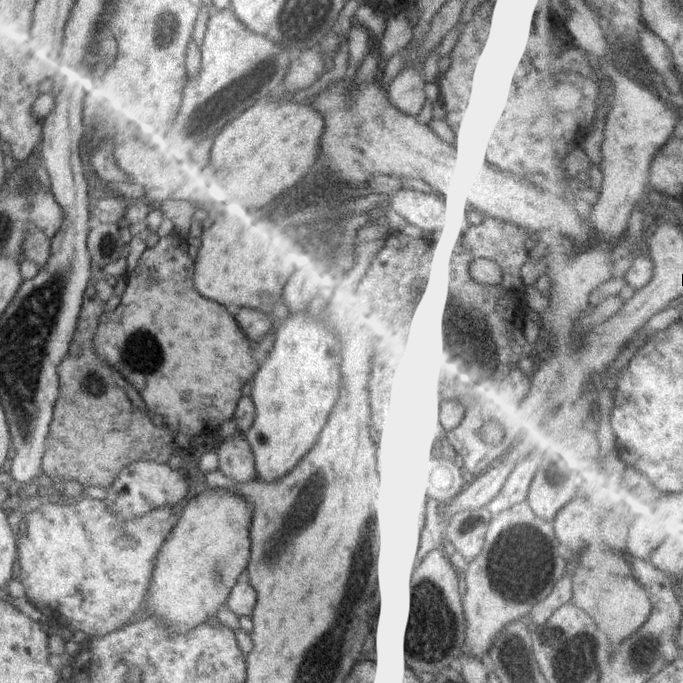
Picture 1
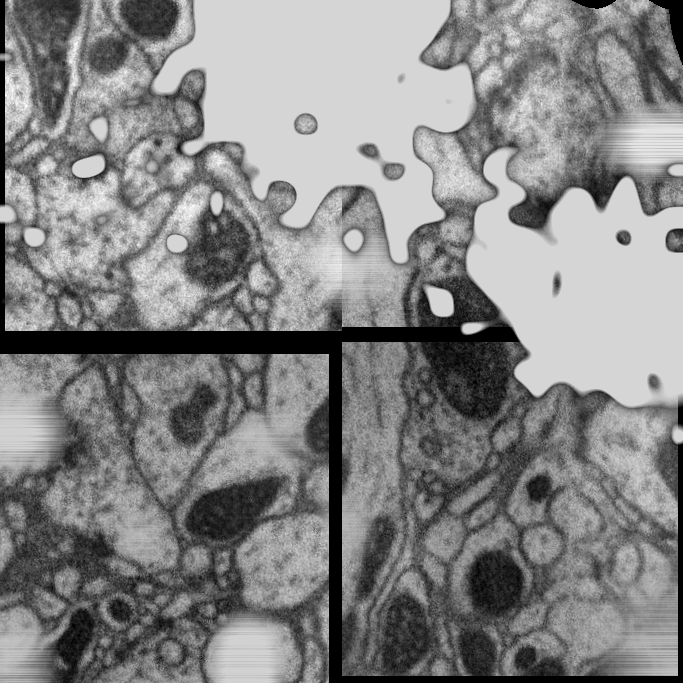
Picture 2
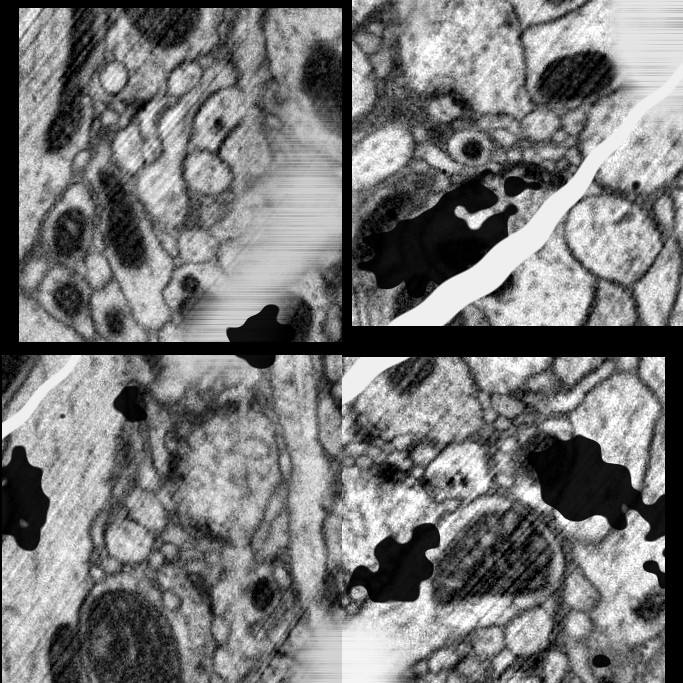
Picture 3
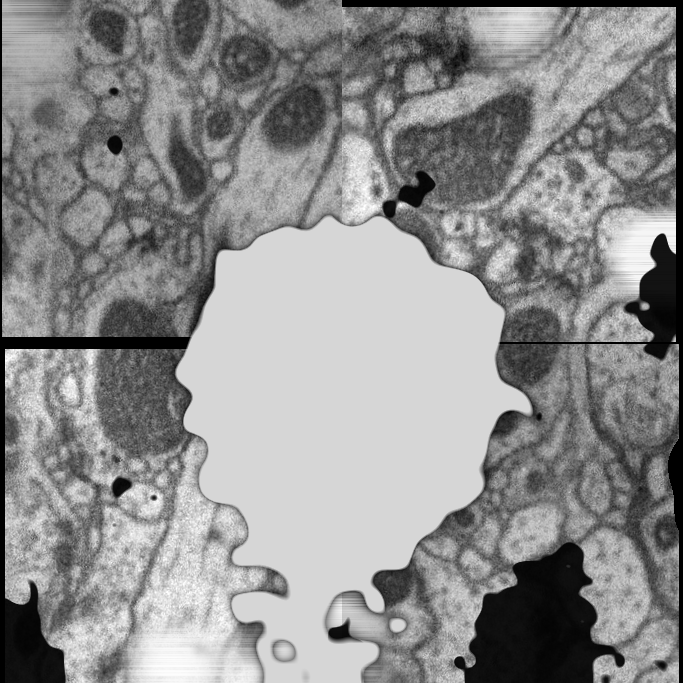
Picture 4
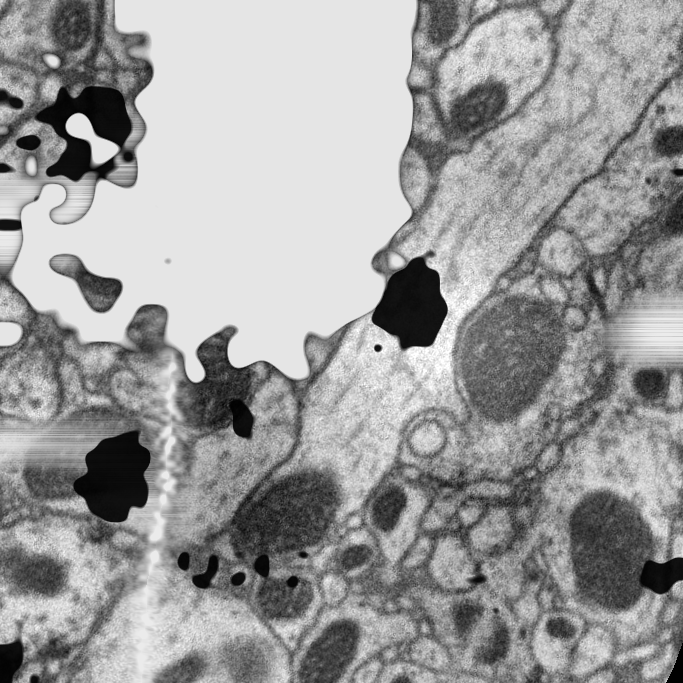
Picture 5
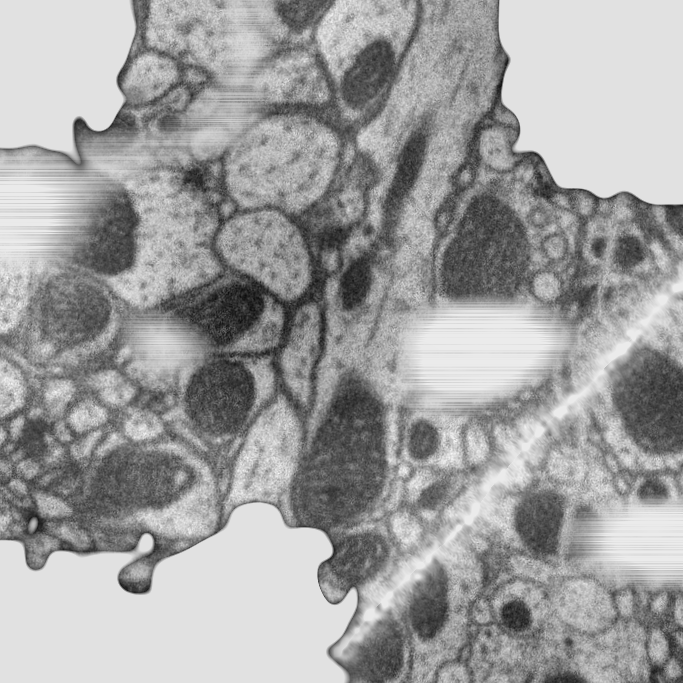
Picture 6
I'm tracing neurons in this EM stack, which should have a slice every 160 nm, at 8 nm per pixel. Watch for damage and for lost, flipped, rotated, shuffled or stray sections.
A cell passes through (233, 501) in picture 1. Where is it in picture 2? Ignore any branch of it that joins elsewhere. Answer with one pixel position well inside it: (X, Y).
(201, 254)

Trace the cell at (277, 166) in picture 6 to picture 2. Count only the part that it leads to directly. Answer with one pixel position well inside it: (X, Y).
(283, 562)

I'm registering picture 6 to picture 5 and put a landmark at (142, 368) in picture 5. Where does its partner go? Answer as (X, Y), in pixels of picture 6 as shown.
(145, 392)

